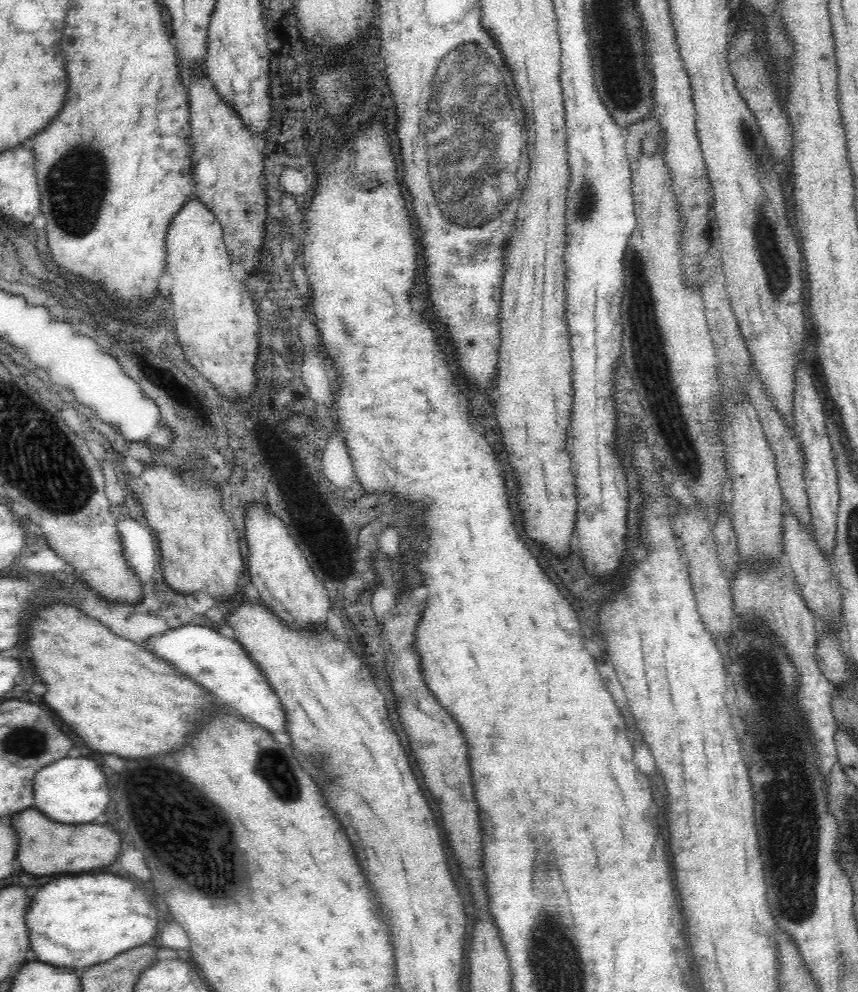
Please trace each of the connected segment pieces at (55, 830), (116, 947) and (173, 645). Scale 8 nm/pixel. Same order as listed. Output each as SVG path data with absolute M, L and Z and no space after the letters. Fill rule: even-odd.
M33 806L18 812L16 816L12 815L11 818L14 818L14 826L20 834L18 862L24 866L26 872L36 876L56 872L88 872L110 866L122 850L120 834L112 824L58 824Z
M82 874L48 882L31 898L26 922L30 929L30 948L35 953L36 960L81 971L108 962L120 952L130 950L134 946L156 942L160 914L152 906L150 896L130 880L124 880L114 874Z
M200 624L182 625L171 628L164 634L146 638L143 647L159 659L168 661L182 674L212 693L220 705L234 710L237 715L252 720L272 733L284 731L284 711L278 697L256 663L244 652L241 645L232 639L225 628L216 630Z

